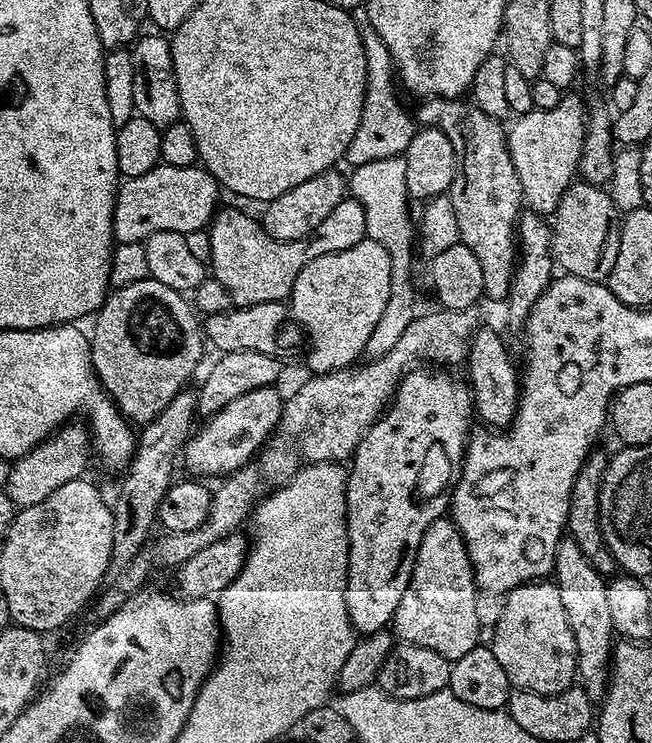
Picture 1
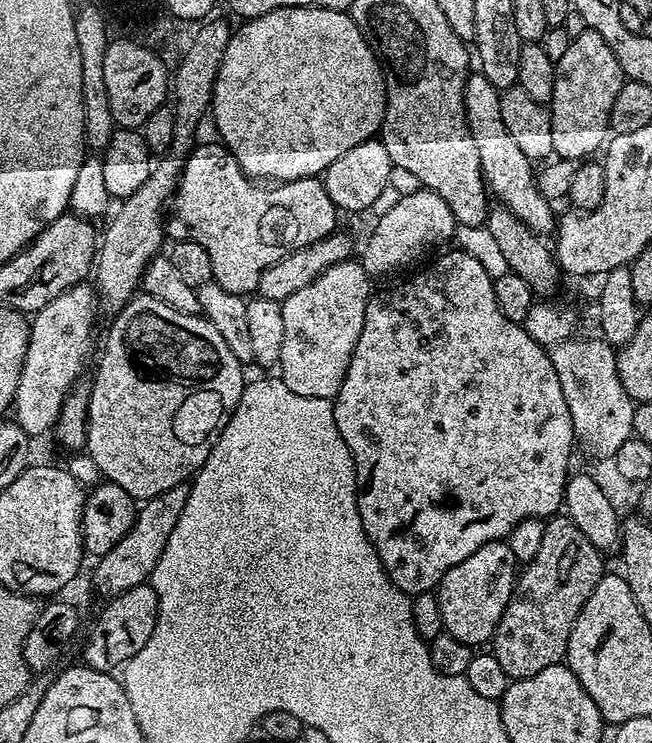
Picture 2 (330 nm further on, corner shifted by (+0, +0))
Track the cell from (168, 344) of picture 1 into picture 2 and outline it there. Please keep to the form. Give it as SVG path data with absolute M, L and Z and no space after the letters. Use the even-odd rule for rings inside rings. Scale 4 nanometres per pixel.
M137 294L128 301L121 312L115 313L112 325L108 328L108 337L104 340L104 353L100 356L100 365L96 368L96 377L90 380L88 393L88 443L86 453L96 463L96 468L101 472L103 479L109 484L117 484L125 497L136 502L143 502L170 490L174 486L191 481L192 477L200 471L206 462L210 450L216 445L216 435L226 426L232 412L242 398L242 390L246 383L245 365L234 358L230 346L226 346L222 334L210 326L210 322L203 316L191 316L174 310L174 306L166 306L166 302L158 302L158 298Z

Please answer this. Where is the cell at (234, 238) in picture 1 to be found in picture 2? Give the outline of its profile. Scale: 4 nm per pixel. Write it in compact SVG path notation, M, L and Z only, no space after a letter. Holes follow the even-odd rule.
M215 143L193 147L184 161L184 169L180 171L180 180L176 183L174 199L170 204L166 232L173 241L193 240L206 246L214 283L222 286L222 290L230 290L230 294L247 297L257 291L262 272L268 267L274 266L288 253L325 240L337 231L338 209L334 202L330 202L323 179L307 176L265 186L244 173L229 148L225 148L223 143Z

